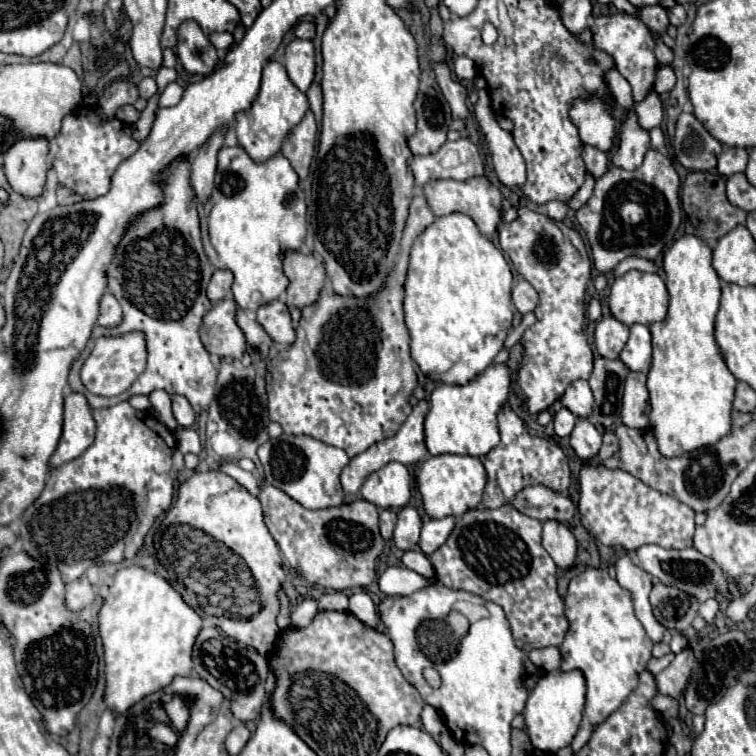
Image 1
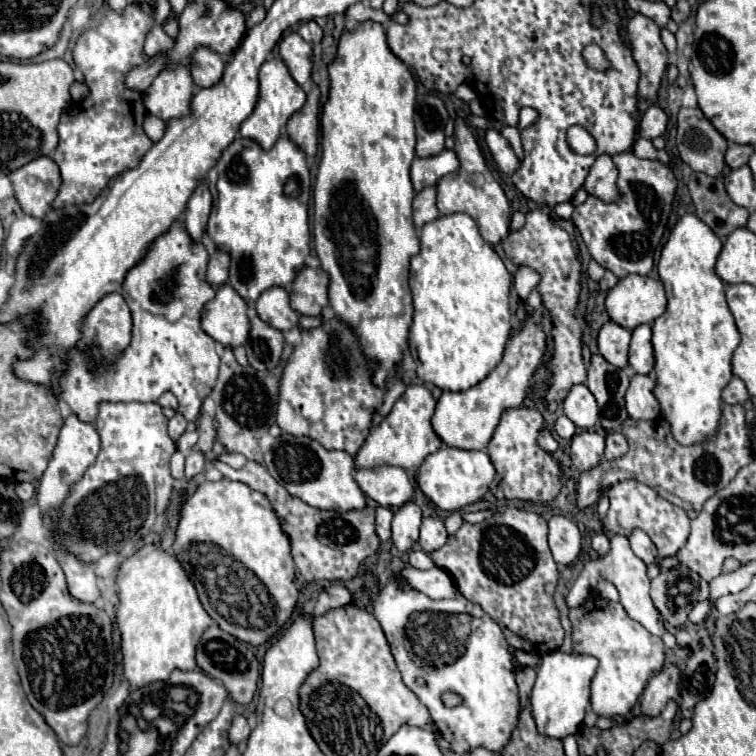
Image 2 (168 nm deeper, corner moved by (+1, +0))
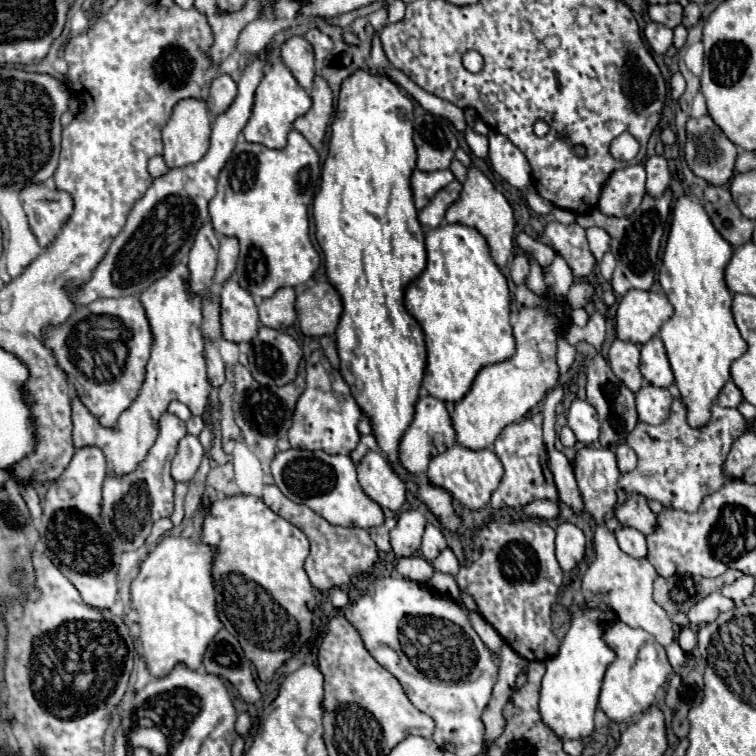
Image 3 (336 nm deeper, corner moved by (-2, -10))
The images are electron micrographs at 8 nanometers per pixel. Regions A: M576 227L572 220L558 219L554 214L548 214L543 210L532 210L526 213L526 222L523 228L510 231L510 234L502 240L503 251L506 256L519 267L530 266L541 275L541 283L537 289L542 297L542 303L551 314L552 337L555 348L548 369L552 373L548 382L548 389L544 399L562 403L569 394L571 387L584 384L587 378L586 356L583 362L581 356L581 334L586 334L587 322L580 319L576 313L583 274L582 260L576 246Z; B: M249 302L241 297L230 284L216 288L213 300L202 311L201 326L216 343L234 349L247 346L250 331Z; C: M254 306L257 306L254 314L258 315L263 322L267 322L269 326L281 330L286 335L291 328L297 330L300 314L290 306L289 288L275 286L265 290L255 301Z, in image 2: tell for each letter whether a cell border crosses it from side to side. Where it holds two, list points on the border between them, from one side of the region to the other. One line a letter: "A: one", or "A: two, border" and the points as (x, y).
A: one
B: one
C: one

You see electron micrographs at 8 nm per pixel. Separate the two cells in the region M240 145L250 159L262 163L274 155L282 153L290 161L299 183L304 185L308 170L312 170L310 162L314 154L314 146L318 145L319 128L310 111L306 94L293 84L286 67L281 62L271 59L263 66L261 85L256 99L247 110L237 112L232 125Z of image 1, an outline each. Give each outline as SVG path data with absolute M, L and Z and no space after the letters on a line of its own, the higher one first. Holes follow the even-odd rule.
M271 59L263 66L261 85L256 99L250 108L235 114L232 128L236 132L238 145L254 162L262 163L281 153L287 135L302 122L308 111L310 106L306 94L298 90L290 80L285 65Z
M308 111L302 122L290 131L283 142L281 153L290 161L294 172L298 176L299 183L304 185L308 176L308 170L312 170L310 162L314 154L314 146L318 145L319 128L312 111Z

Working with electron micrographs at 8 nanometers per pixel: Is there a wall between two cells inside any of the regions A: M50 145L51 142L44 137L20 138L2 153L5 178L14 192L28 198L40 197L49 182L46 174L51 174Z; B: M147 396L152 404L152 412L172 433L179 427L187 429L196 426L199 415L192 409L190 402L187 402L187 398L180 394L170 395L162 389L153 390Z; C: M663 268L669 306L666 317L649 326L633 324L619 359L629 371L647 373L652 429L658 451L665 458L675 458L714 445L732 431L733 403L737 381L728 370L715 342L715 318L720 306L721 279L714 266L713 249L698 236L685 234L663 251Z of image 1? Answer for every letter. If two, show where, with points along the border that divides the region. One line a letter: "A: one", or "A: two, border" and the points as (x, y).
A: one
B: two, border (171, 395), (170, 409), (173, 418), (179, 426)
C: two, border (649, 326), (652, 361), (647, 372)

